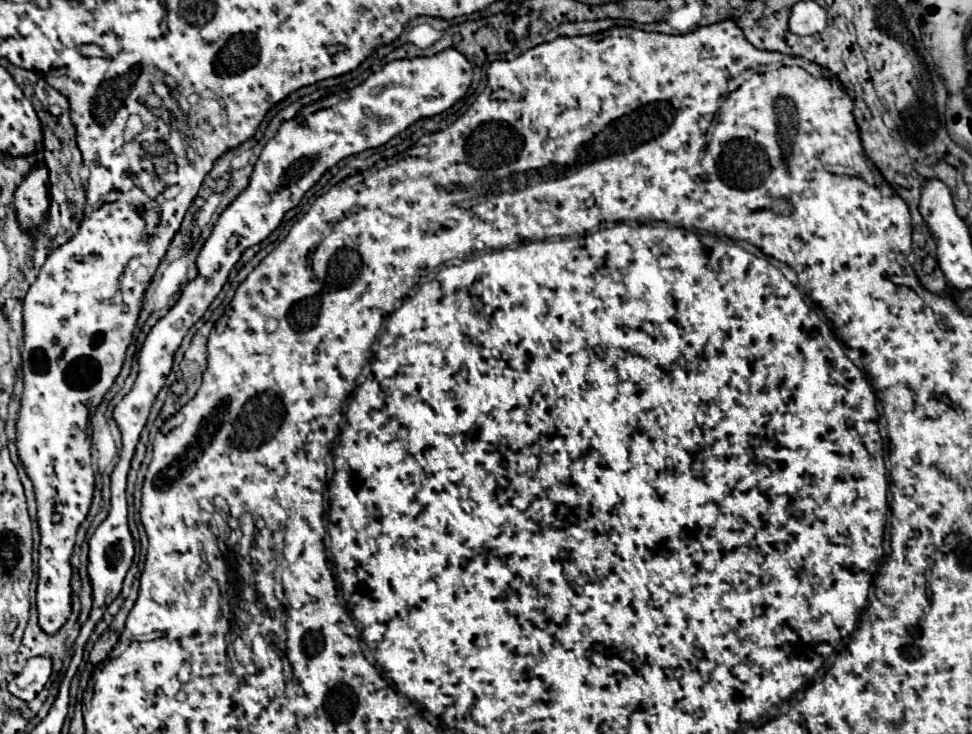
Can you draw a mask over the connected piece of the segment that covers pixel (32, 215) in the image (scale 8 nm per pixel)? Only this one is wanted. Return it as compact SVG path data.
M38 167L30 175L26 175L24 183L16 189L14 207L18 221L24 229L38 229L40 223L44 221L46 209L50 205L46 181L48 181L48 171L44 167Z

